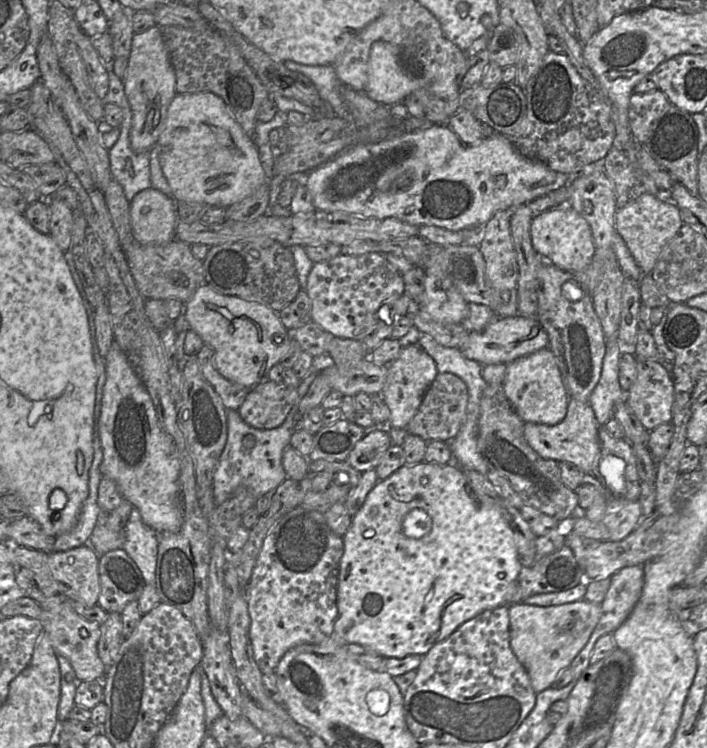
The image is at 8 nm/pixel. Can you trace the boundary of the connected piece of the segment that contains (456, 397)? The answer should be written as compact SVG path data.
M437 373L427 388L419 407L406 427L406 432L422 438L424 441L450 442L458 434L468 404L468 390L465 383L452 373Z

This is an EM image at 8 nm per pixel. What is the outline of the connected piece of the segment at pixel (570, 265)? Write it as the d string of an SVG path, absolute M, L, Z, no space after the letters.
M571 207L555 208L533 218L530 227L535 251L549 264L566 272L585 270L595 254L595 243L590 225L585 218Z

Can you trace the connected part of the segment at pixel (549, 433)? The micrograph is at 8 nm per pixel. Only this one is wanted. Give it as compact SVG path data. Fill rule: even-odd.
M570 398L567 414L560 423L555 425L525 423L524 435L530 447L541 457L552 459L556 462L571 462L585 474L592 474L598 481L603 483L602 477L598 472L601 456L600 428L601 425L599 425L590 404Z

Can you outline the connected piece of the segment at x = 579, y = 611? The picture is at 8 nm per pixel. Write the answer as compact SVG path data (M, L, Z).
M584 598L576 602L535 606L525 602L512 603L509 608L510 647L526 669L531 686L536 693L550 688L560 673L588 642L600 616L601 604Z

